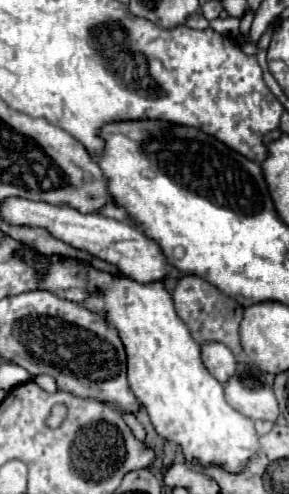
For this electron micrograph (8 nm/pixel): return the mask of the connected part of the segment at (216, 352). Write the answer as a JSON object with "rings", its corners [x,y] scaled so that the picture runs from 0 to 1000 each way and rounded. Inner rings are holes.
{"rings":[[[747,690],[699,698],[699,735],[761,775],[789,771],[789,759],[803,759],[803,751],[817,747],[817,727],[803,711]]]}

